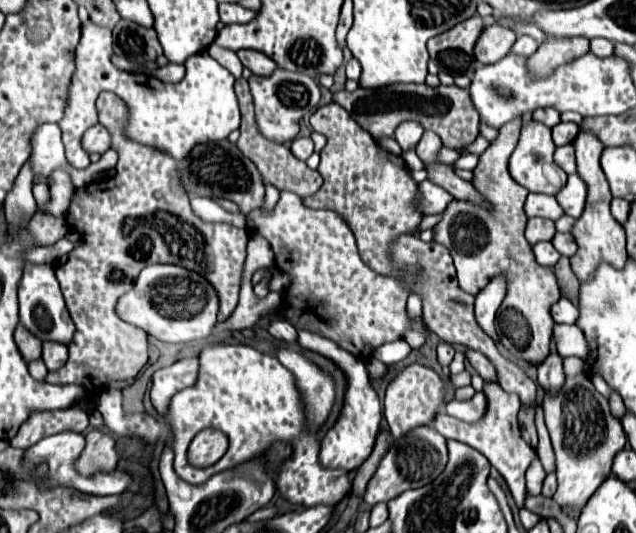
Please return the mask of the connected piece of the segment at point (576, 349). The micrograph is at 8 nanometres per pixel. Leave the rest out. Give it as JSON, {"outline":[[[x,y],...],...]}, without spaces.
{"outline":[[[554,325],[554,339],[562,357],[588,357],[588,341],[578,325]]]}

